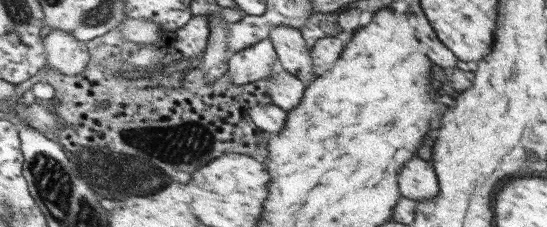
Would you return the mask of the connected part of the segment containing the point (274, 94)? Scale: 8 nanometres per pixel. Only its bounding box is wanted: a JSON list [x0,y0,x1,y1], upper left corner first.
[265,70,308,112]

